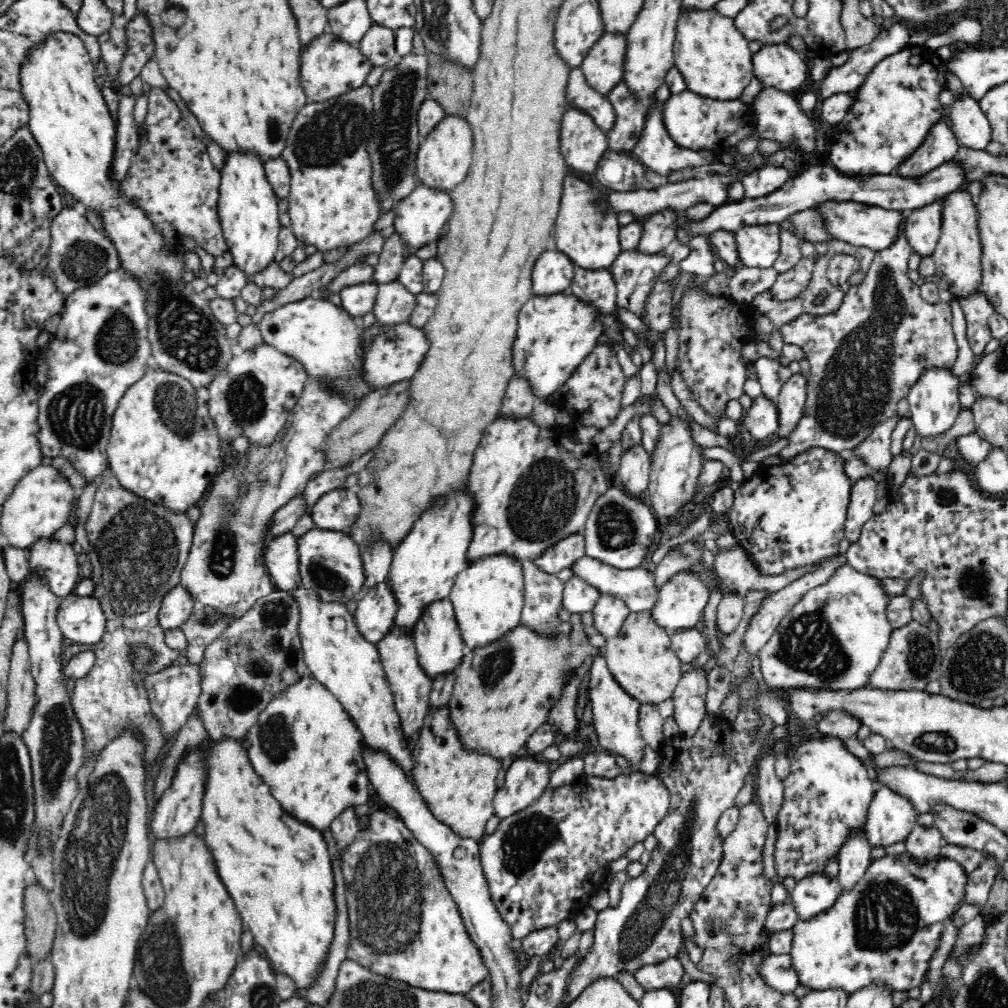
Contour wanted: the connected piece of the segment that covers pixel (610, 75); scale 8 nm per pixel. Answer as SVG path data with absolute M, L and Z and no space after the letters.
M604 30L580 66L588 85L604 95L608 95L624 77L624 62L628 52L627 34Z

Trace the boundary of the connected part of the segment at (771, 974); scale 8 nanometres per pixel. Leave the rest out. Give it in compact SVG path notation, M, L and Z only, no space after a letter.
M770 954L762 962L762 977L766 983L774 985L780 991L794 991L800 983L798 969L792 964L792 955L788 954Z

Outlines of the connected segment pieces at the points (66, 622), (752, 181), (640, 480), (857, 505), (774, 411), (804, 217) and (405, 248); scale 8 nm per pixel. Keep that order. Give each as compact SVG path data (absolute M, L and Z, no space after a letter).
M70 593L61 597L57 623L64 638L82 645L96 644L106 632L106 615L95 597Z
M764 166L760 170L754 170L741 179L741 183L745 187L747 198L760 198L766 196L770 192L780 189L789 182L790 171L784 166Z
M632 446L624 450L619 458L619 466L616 470L616 480L621 482L628 493L648 500L646 494L649 485L649 472L651 469L651 458L644 446Z
M864 476L852 486L850 504L845 522L845 545L858 542L864 524L873 517L876 502L876 481L871 476Z
M761 393L753 398L753 403L742 418L747 430L754 440L764 440L779 430L778 405L776 400Z
M812 207L794 214L789 218L787 224L794 226L794 232L802 240L808 240L814 244L836 241L837 238L829 232L824 218L825 216L823 216L823 212L819 208Z
M398 232L388 236L384 242L383 250L379 254L379 262L374 266L371 280L376 283L396 281L406 258L413 253L413 248L402 239Z

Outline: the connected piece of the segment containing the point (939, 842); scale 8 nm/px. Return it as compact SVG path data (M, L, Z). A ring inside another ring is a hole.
M916 823L907 834L905 843L906 851L910 851L921 862L926 862L940 857L944 840L936 825L926 828Z

